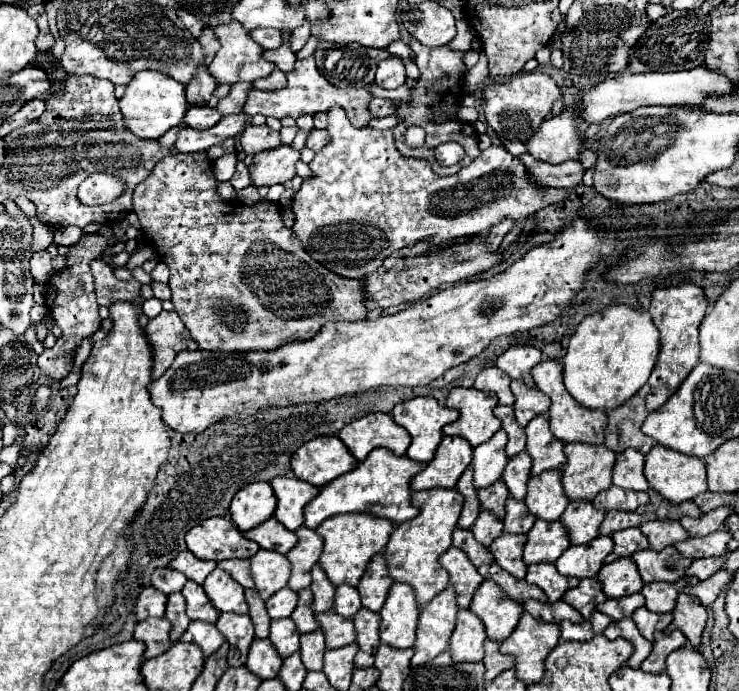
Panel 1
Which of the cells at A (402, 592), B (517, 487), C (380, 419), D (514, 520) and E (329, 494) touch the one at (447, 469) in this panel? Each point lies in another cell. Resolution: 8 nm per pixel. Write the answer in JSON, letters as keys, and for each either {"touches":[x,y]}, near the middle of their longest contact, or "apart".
{"A":"apart","B":"apart","C":"apart","D":"apart","E":{"touches":[414,477]}}

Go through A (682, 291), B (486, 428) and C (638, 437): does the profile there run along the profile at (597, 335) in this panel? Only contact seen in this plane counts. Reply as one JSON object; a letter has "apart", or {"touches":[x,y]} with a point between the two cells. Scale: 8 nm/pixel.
{"A":{"touches":[658,349]},"B":"apart","C":{"touches":[627,400]}}

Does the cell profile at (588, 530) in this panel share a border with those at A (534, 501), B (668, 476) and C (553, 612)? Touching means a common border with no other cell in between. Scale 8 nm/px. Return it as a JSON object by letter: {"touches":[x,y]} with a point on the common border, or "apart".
{"A":{"touches":[563,510]},"B":"apart","C":"apart"}

